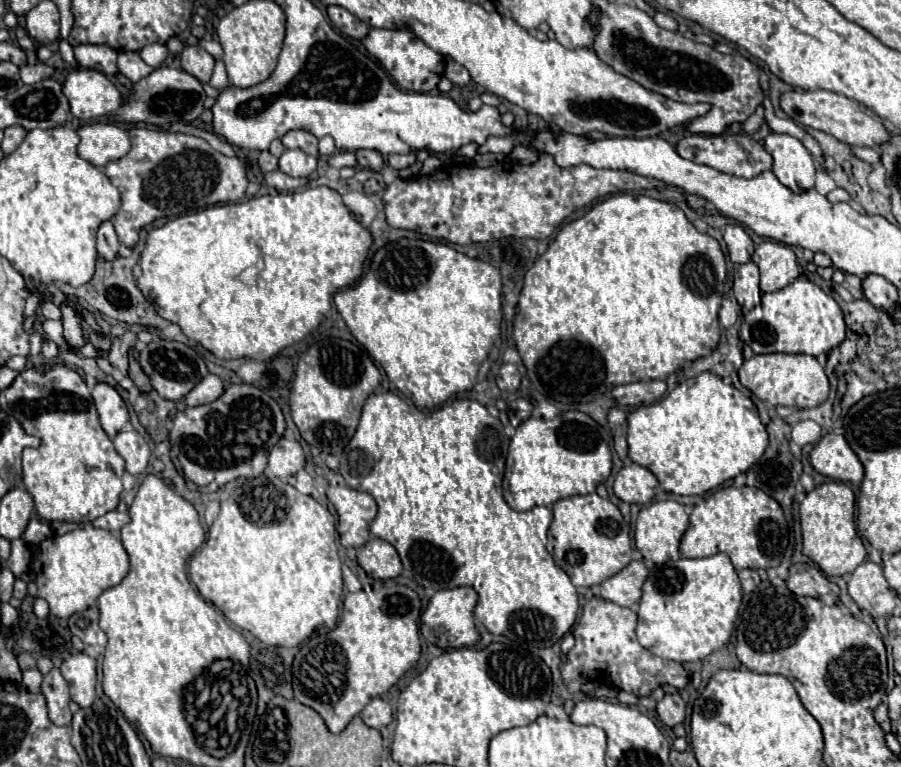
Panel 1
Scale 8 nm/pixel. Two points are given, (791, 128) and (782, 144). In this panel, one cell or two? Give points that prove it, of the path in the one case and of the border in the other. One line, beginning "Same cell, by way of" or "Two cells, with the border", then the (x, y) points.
Two cells, with the border (768, 131), (788, 134), (796, 137), (796, 139), (800, 139), (812, 154), (815, 164), (819, 168)

